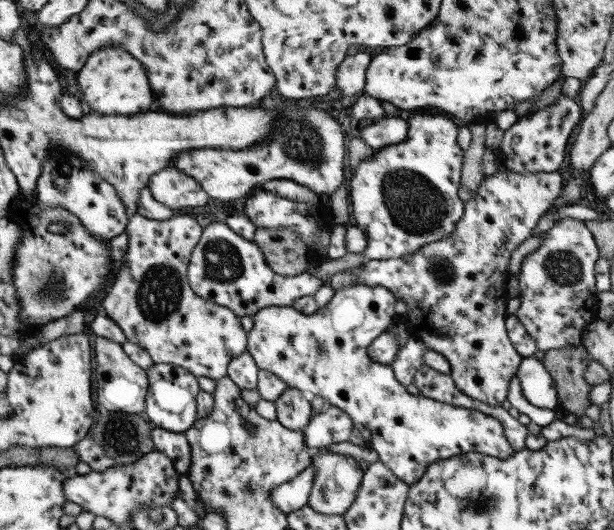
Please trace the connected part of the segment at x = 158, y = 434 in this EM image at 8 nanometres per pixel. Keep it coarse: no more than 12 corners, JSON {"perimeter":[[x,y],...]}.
{"perimeter":[[155,427],[155,449],[164,453],[176,472],[188,476],[190,444],[183,433]]}

